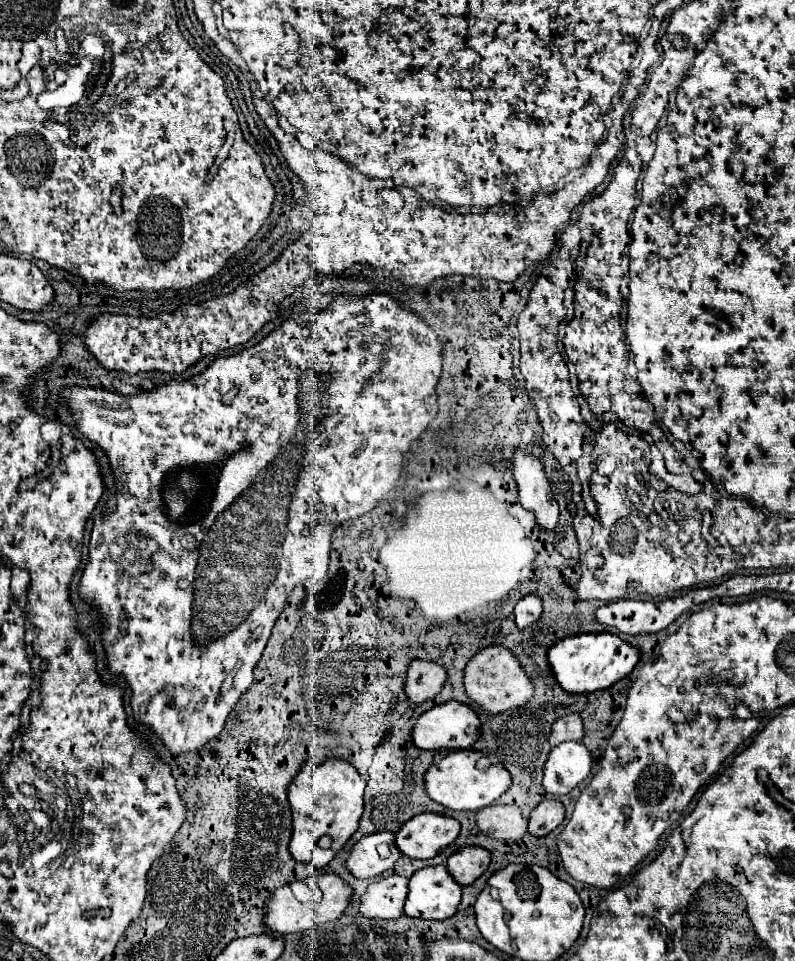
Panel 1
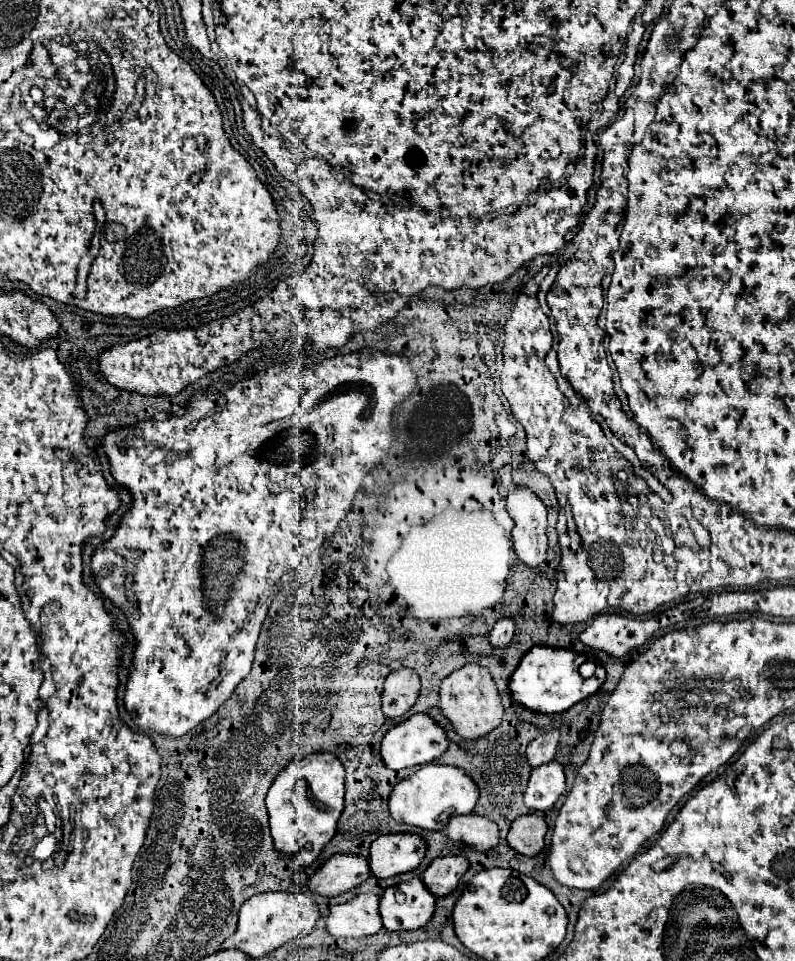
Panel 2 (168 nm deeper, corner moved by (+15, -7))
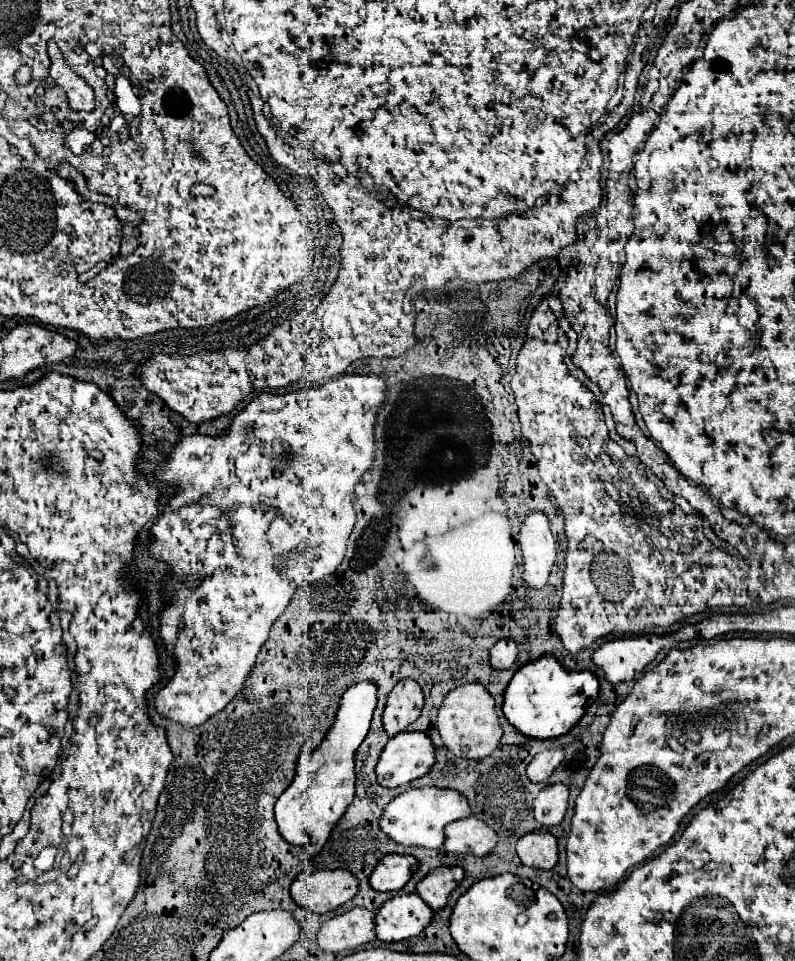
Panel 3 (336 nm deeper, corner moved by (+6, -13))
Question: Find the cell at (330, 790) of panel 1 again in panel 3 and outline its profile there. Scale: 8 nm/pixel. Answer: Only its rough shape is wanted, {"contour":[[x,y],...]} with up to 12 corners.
{"contour":[[376,685],[342,695],[336,721],[274,813],[284,841],[324,847],[354,799],[354,753]]}

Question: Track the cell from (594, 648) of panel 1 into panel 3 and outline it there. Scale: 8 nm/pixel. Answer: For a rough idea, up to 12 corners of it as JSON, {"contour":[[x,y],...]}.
{"contour":[[556,657],[522,665],[506,719],[534,739],[568,733],[600,691]]}

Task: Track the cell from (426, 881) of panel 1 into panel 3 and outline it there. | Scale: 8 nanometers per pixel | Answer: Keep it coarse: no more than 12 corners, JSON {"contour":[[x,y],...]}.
{"contour":[[418,893],[396,895],[376,913],[380,941],[420,935],[434,911]]}

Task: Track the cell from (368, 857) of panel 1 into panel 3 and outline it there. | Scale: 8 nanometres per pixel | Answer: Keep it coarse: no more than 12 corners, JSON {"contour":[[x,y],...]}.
{"contour":[[348,869],[302,871],[292,899],[330,913],[358,893]]}

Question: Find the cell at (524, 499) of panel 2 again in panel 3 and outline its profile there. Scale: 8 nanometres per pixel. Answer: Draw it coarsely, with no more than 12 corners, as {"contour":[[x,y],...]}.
{"contour":[[544,511],[528,513],[518,541],[524,581],[542,589],[556,561]]}

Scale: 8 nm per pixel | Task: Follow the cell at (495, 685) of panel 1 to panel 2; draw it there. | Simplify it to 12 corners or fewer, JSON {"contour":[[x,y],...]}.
{"contour":[[465,665],[443,679],[439,709],[461,739],[503,719],[489,669]]}

